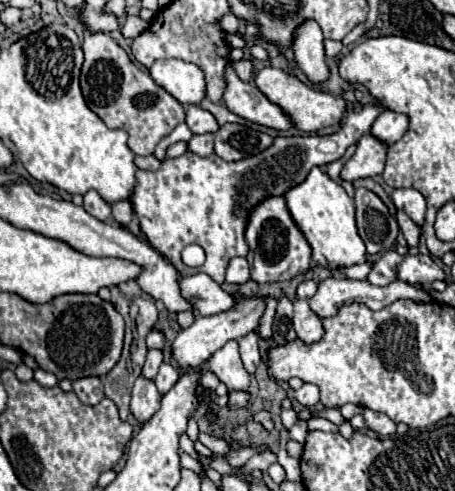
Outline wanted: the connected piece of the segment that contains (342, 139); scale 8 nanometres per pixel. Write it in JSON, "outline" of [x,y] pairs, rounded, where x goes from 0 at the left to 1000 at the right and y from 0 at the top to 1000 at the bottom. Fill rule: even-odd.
{"outline":[[[822,204],[822,212],[800,216],[791,228],[765,228],[747,265],[734,273],[602,281],[593,301],[523,330],[497,330],[475,314],[440,322],[426,310],[409,310],[391,322],[360,326],[343,350],[303,346],[290,420],[321,493],[356,513],[400,562],[453,554],[488,578],[501,534],[514,521],[545,517],[536,473],[541,448],[549,448],[549,424],[585,407],[585,399],[624,399],[637,383],[646,383],[646,375],[664,375],[664,367],[673,367],[681,342],[747,326],[765,297],[782,293],[796,273],[813,269],[813,257],[840,224],[844,220]],[[413,497],[448,505],[453,534],[444,542],[418,546],[400,534],[396,513]]]}

